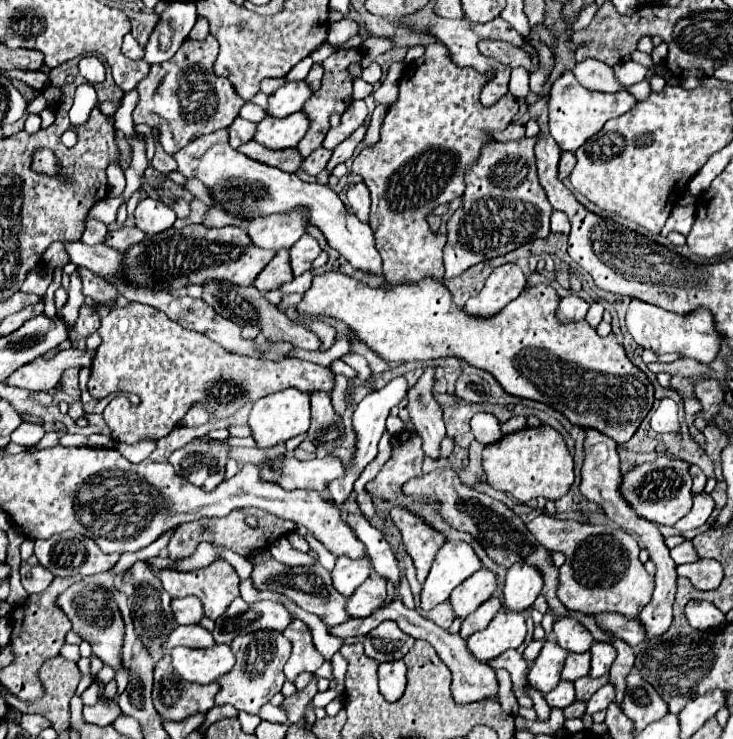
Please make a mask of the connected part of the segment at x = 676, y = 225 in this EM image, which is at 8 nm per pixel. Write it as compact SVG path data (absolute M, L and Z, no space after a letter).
M678 206L678 208L674 208L672 214L670 214L670 218L666 220L666 226L662 228L662 236L666 236L670 230L676 230L676 232L688 236L690 230L692 230L694 218L696 218L694 214L696 214L694 206L684 206L684 208Z

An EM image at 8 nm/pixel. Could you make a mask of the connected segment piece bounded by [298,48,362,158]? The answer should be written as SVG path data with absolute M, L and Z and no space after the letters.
M350 48L350 50L342 50L342 52L334 52L330 58L326 58L322 62L324 66L324 78L322 78L322 88L312 94L312 98L308 98L308 102L304 104L304 114L308 116L310 120L310 126L308 126L308 132L306 136L302 138L302 142L298 144L298 152L302 154L302 158L306 158L308 154L312 154L316 148L322 146L322 140L326 136L326 132L330 130L330 114L332 112L338 112L342 114L350 104L352 104L352 76L348 72L348 66L350 64L356 64L358 60L362 60L362 52L358 48Z

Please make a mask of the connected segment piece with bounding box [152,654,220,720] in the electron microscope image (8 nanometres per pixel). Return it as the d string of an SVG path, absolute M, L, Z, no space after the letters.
M166 654L154 670L154 708L162 718L184 720L196 712L208 712L214 706L214 696L220 690L218 682L200 686L192 684L172 668L172 658Z

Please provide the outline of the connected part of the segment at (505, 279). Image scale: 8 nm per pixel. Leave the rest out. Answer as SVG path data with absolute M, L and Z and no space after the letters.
M518 264L498 266L488 276L484 290L478 296L470 298L464 306L464 310L468 310L470 314L488 318L488 316L500 312L500 308L504 308L508 302L518 298L520 292L524 290L524 286L526 286L526 278Z

